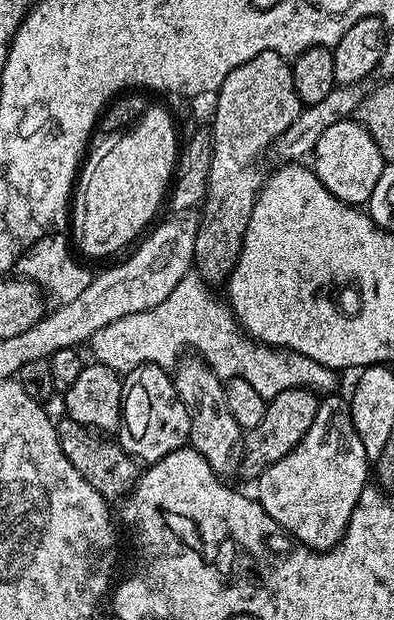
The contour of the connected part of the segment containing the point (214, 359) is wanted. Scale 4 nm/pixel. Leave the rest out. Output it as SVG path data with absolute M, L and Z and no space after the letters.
M191 271L176 283L172 295L164 299L164 303L156 303L148 311L140 311L128 315L124 319L116 319L116 323L108 323L96 335L91 337L88 348L94 352L93 360L99 365L112 367L119 375L130 373L141 365L158 365L167 371L173 370L183 360L186 348L195 349L197 356L212 367L212 371L220 378L229 379L239 377L252 383L256 391L267 399L273 399L280 395L280 391L289 389L312 389L319 394L326 395L338 385L339 374L333 369L316 363L316 359L308 359L308 355L300 355L291 349L280 349L273 345L259 343L238 324L238 318L234 316L229 304L217 301L213 297L211 286L203 281L201 273Z

